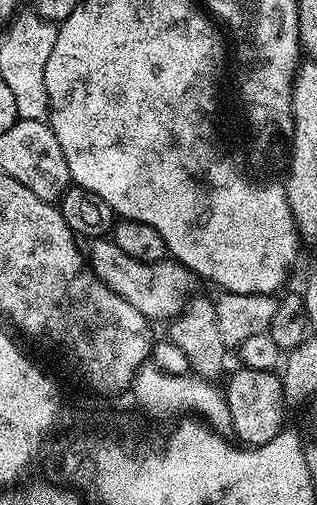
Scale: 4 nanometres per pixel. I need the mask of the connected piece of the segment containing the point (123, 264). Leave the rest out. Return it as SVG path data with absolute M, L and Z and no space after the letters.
M102 237L94 239L88 244L87 262L93 268L93 272L119 297L131 301L139 313L143 313L146 319L172 320L174 315L180 314L190 298L189 279L191 273L187 268L176 261L162 261L160 263L144 263L135 261L135 257L127 257L119 245L113 243L112 238Z

